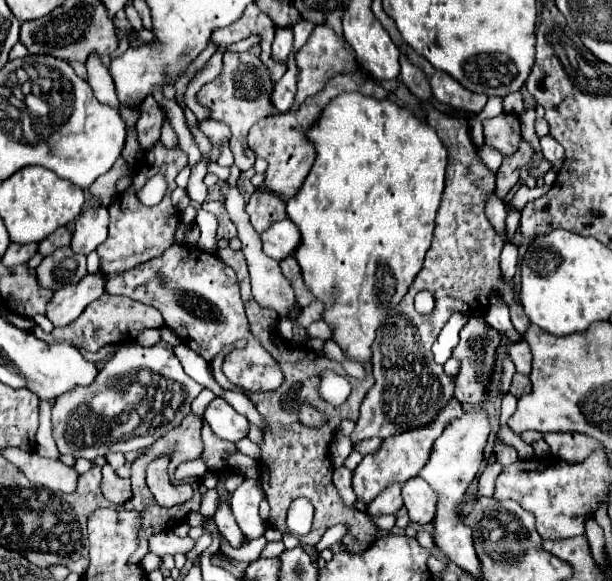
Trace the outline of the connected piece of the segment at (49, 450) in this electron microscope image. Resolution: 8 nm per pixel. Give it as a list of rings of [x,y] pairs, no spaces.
[[[40,401],[40,427],[36,433],[36,453],[42,457],[58,459],[58,449],[52,439],[52,423],[50,423],[50,407],[46,401]]]

